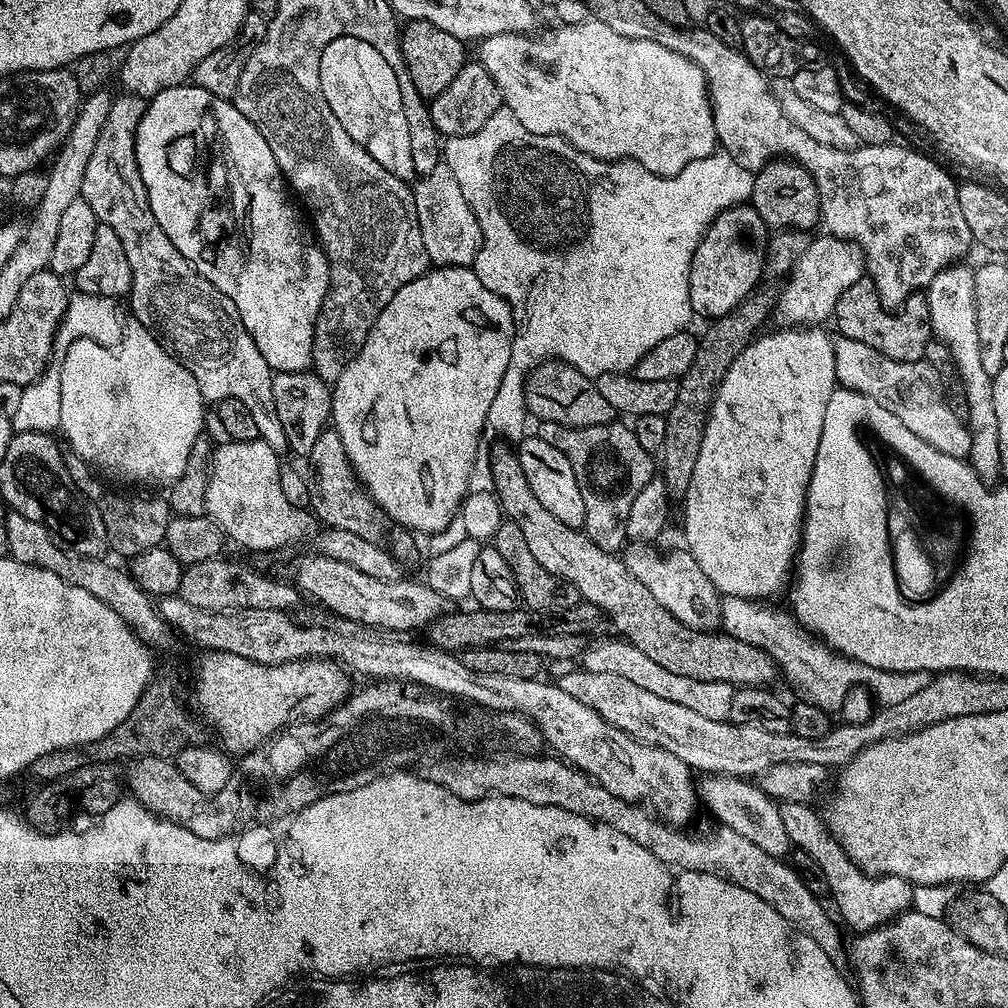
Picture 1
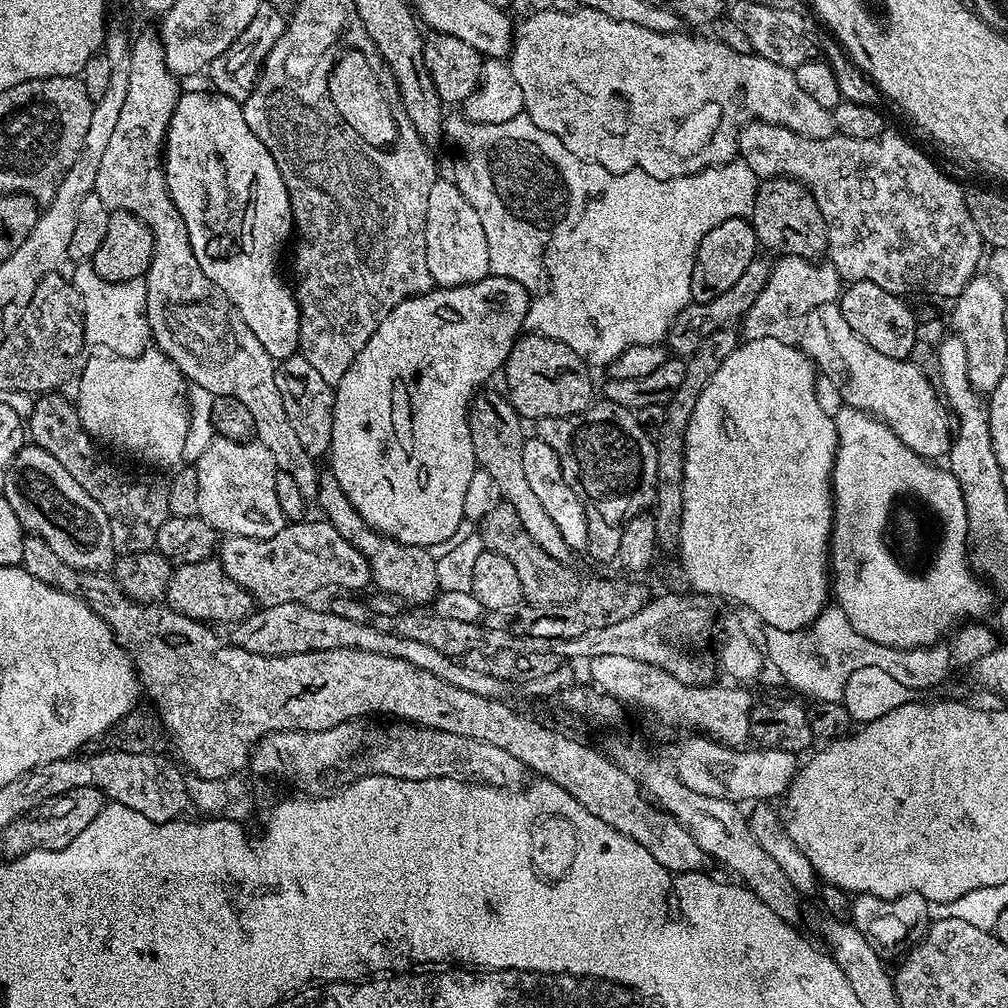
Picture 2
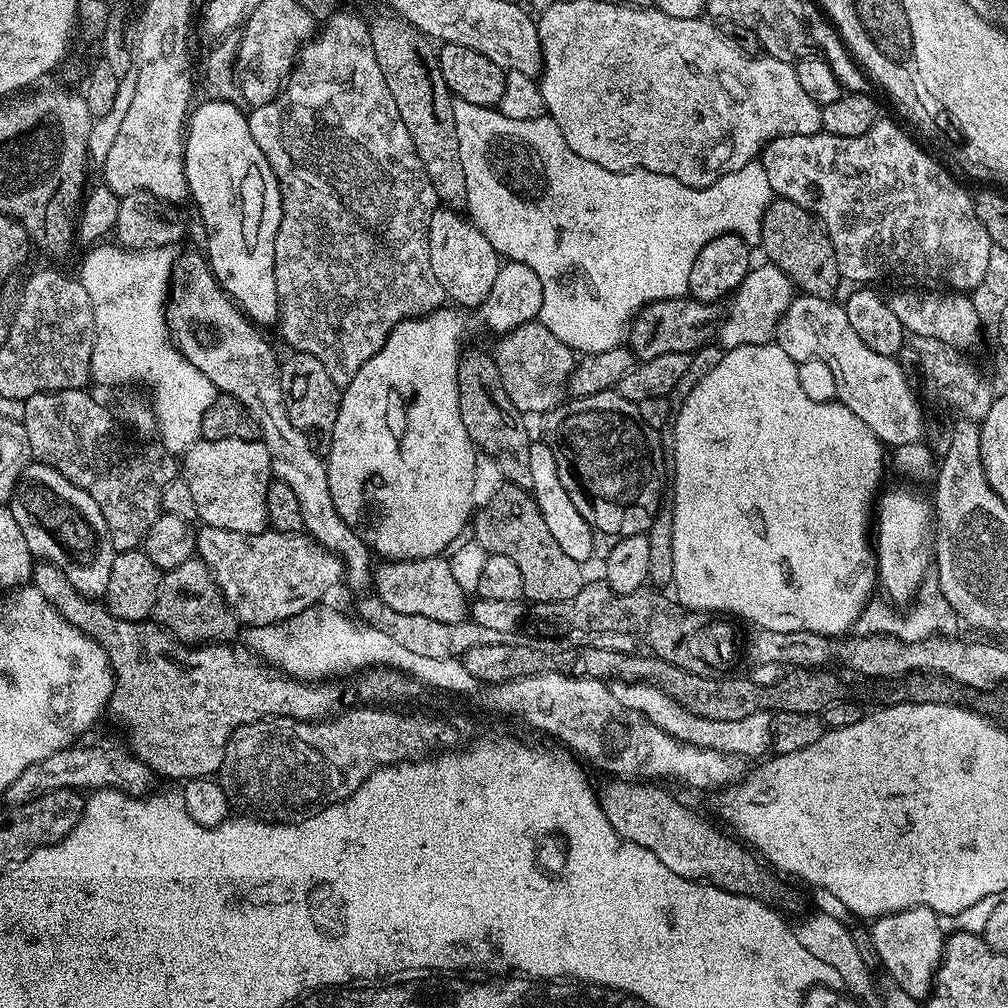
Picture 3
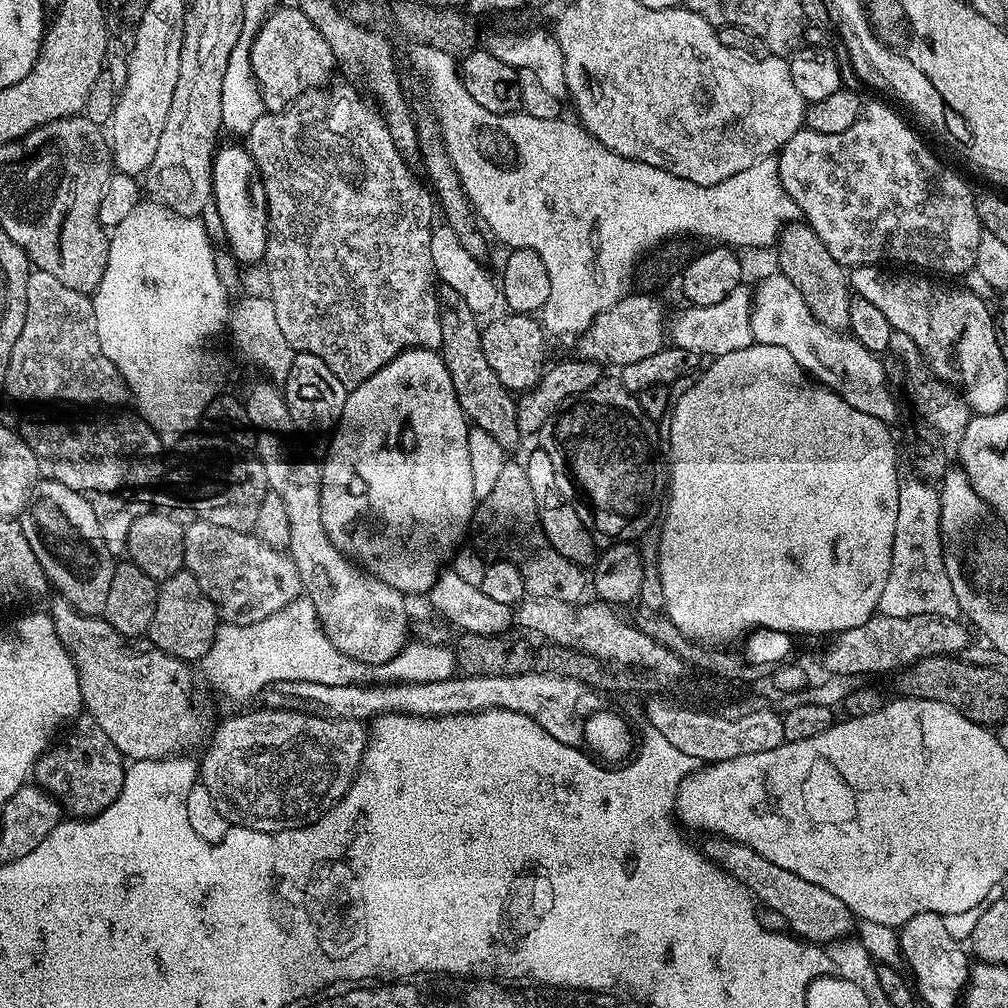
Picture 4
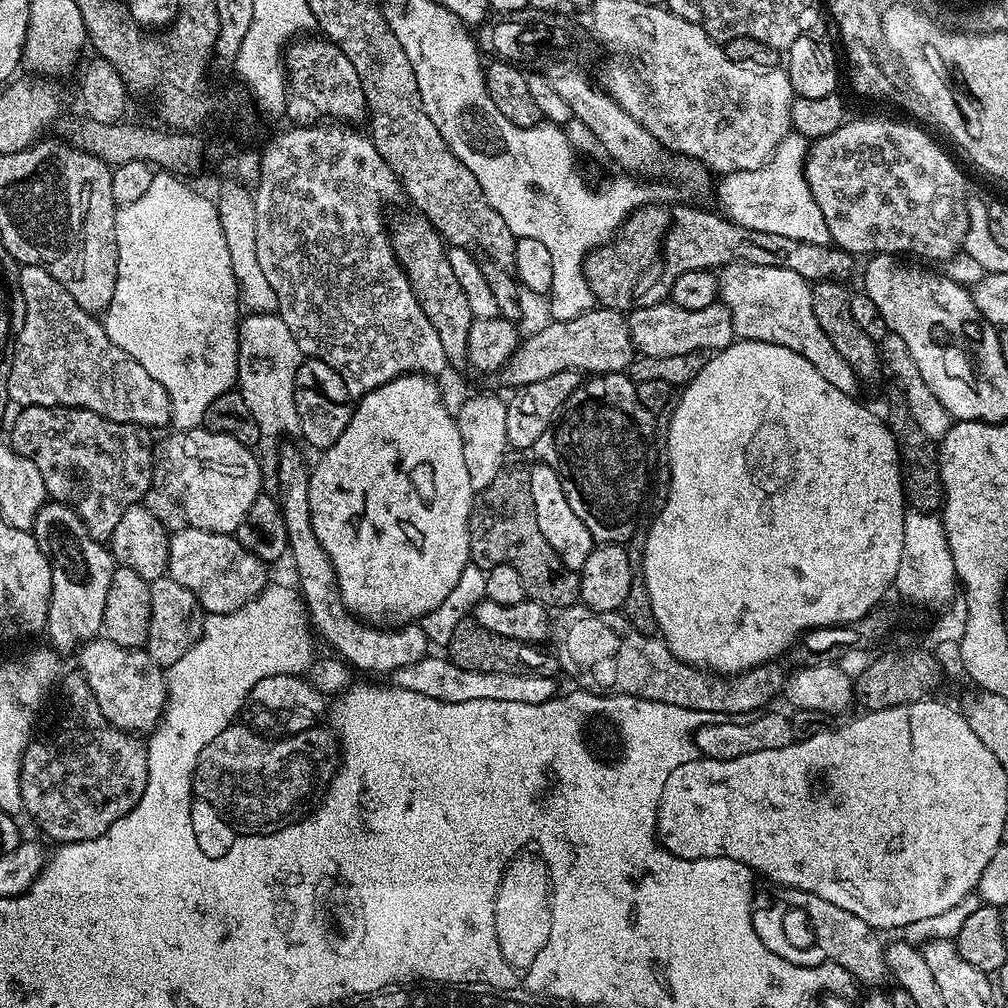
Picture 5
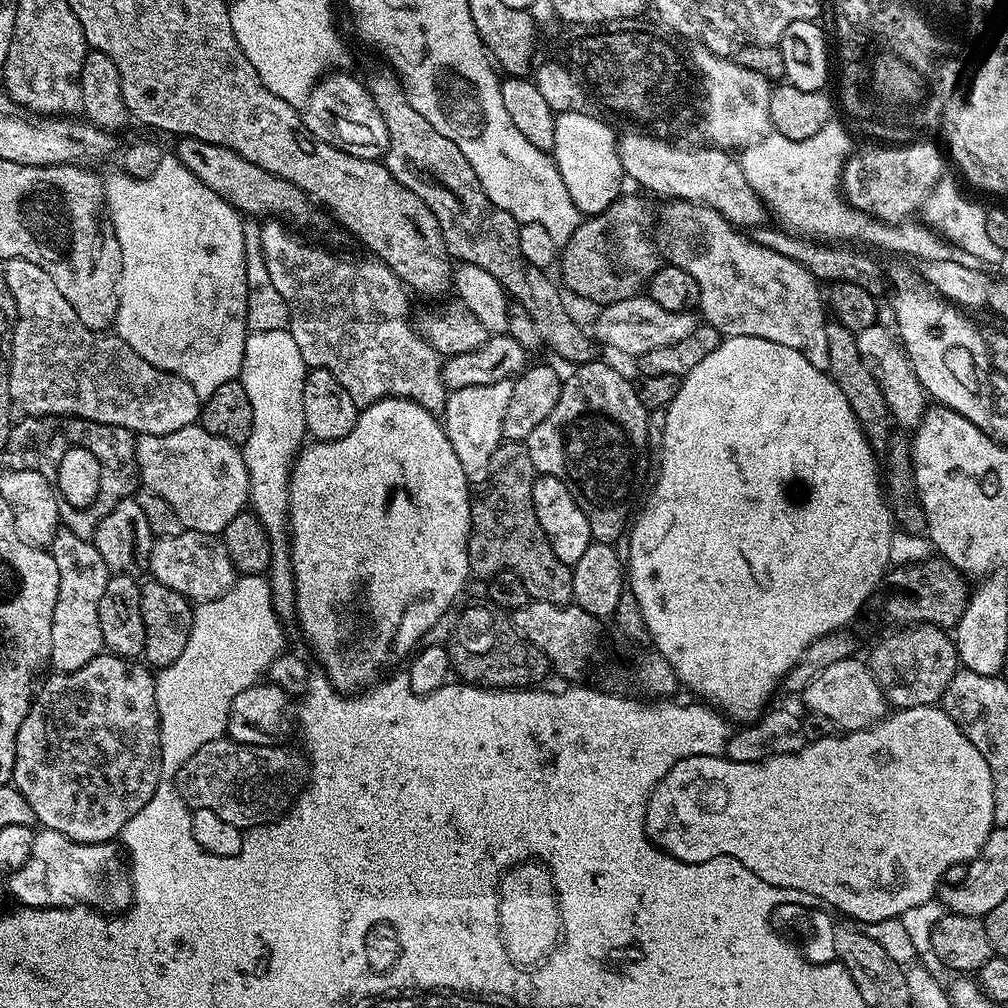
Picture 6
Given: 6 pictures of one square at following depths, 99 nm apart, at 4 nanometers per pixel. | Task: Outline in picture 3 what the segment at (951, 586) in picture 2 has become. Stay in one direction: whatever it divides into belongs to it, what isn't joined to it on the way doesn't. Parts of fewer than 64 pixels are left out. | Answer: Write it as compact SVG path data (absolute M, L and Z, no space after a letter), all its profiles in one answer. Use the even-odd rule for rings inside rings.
M915 487L888 488L879 493L874 508L874 551L878 584L889 601L908 600L921 591L920 583L934 564L934 504Z

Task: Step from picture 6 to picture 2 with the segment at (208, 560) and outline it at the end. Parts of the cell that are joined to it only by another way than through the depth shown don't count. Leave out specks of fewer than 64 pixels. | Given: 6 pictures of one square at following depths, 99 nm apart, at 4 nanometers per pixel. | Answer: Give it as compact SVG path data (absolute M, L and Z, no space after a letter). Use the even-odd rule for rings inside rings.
M305 518L285 523L274 538L242 538L224 536L219 541L218 559L220 565L251 594L257 605L269 608L282 602L307 601L308 596L320 592L323 588L334 590L352 590L372 584L372 574L366 558L354 550L338 530L323 518L311 520Z

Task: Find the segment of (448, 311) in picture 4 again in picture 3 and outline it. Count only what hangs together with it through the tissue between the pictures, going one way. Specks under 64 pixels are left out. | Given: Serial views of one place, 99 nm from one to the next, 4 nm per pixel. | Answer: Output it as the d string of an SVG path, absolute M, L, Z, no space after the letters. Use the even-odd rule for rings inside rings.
M465 351L458 366L458 410L466 434L470 434L473 445L483 455L498 462L505 481L516 484L519 488L531 489L530 482L530 437L524 425L525 417L510 402L506 386L498 374L498 366L491 355L484 352Z

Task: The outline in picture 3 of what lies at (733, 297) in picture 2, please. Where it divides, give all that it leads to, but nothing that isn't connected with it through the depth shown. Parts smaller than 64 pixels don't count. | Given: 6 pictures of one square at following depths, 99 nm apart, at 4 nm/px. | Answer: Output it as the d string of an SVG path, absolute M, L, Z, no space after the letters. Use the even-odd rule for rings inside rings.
M687 295L647 304L637 312L636 319L630 325L630 347L637 361L658 358L658 354L697 352L717 335L722 319L720 307L719 303L703 304L701 300L691 299Z

